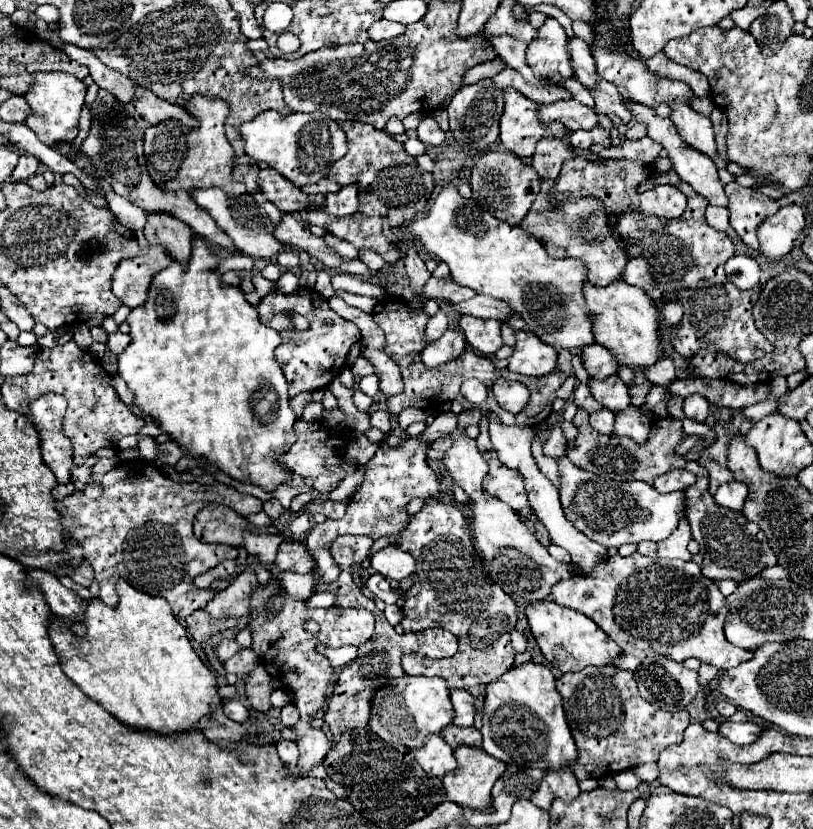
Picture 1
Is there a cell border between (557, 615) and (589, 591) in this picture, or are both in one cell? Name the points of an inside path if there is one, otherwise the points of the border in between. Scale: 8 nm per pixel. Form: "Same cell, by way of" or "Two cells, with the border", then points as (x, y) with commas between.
Two cells, with the border (549, 598), (553, 599), (557, 604), (561, 604), (561, 606), (578, 610), (581, 614), (585, 614), (587, 618), (591, 618), (595, 622)

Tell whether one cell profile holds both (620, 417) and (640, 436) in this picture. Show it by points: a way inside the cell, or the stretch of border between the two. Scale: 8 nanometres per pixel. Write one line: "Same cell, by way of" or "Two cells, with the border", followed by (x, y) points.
Same cell, by way of (629, 419)

